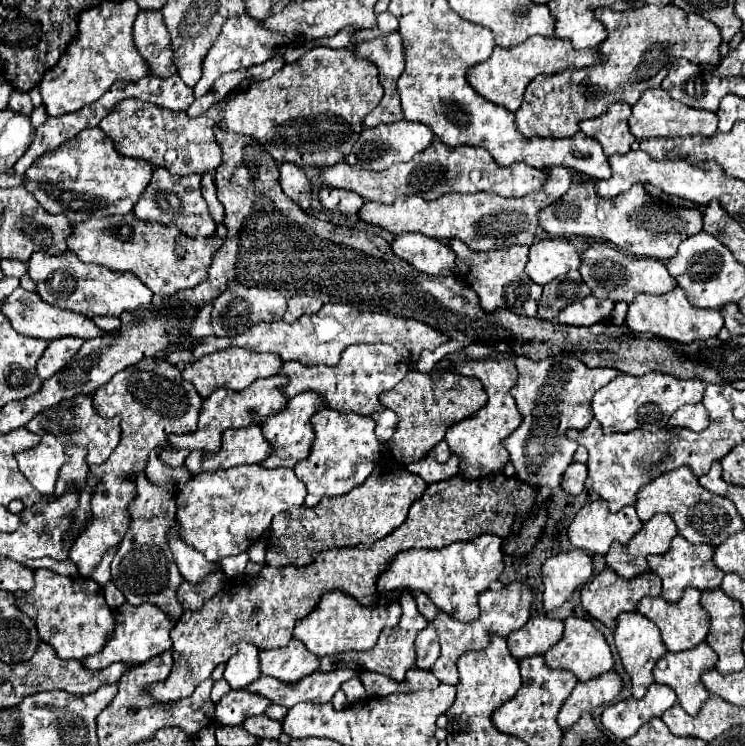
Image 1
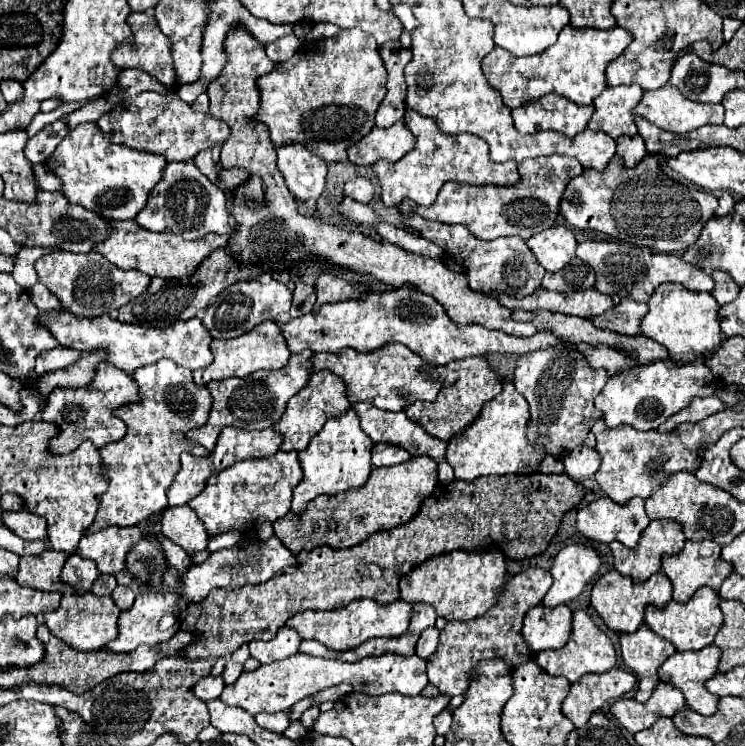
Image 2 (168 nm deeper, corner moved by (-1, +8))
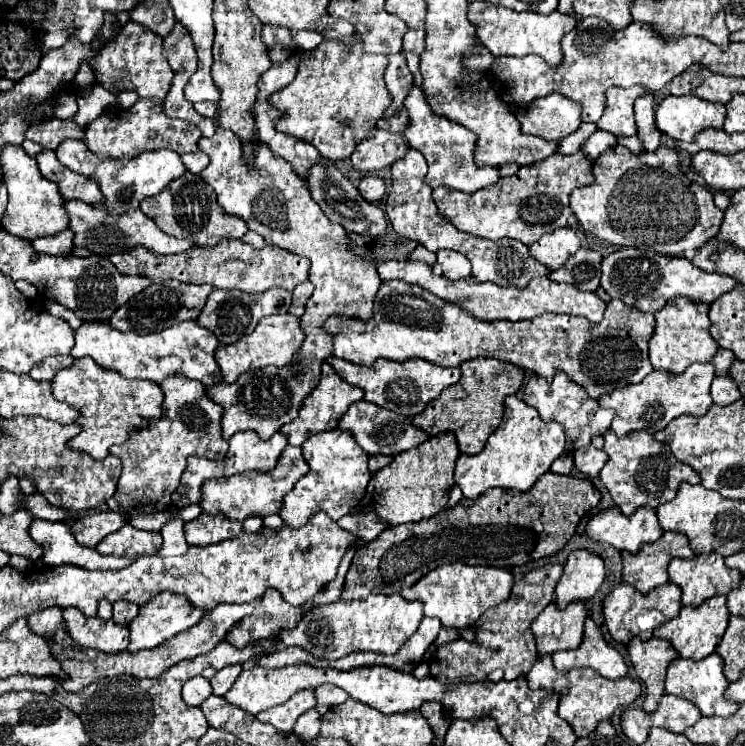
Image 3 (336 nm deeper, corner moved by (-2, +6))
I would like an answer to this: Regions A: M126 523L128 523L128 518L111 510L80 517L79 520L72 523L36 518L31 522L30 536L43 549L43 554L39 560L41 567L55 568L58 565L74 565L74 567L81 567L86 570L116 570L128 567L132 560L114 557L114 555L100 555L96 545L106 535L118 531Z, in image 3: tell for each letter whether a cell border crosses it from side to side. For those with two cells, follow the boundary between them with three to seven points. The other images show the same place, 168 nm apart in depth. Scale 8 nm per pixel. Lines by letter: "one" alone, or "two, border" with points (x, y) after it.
A: two, border (71, 523), (71, 531), (76, 540), (80, 544), (95, 548)

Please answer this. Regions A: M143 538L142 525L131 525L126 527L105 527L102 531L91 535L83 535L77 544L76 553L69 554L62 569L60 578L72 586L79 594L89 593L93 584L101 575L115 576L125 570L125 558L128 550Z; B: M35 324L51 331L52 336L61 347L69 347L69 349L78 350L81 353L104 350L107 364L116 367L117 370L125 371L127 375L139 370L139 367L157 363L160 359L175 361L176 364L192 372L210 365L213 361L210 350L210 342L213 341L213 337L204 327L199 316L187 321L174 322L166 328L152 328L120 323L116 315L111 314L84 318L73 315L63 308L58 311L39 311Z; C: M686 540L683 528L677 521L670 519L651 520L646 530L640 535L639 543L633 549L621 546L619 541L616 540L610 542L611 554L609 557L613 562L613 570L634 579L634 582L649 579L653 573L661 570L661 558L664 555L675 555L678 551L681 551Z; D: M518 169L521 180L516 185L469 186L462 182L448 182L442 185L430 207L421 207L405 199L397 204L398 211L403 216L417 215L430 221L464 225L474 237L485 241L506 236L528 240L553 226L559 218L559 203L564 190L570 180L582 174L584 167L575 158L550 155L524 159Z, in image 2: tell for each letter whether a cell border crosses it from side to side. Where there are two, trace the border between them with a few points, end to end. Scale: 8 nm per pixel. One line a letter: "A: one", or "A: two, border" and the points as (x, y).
A: two, border (77, 552), (85, 558), (91, 559), (101, 574)
B: one
C: one
D: one

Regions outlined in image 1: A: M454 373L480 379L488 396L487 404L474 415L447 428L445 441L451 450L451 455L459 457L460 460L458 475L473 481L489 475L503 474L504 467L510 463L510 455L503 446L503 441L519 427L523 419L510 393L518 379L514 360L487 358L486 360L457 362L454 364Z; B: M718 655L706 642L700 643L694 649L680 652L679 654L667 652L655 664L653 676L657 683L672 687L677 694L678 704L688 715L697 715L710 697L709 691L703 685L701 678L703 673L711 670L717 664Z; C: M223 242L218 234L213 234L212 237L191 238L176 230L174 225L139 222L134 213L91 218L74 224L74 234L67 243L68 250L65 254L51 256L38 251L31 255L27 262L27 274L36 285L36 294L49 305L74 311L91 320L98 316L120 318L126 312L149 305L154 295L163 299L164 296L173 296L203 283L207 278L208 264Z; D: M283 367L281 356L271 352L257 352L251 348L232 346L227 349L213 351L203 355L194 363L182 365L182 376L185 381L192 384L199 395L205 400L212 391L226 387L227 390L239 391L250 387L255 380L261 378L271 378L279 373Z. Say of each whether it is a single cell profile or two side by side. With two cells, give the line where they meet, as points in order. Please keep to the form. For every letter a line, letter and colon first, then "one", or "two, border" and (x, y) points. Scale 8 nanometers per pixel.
A: one
B: one
C: two, border (68, 250), (72, 250), (85, 262), (100, 264), (120, 272), (132, 272), (154, 294)
D: one

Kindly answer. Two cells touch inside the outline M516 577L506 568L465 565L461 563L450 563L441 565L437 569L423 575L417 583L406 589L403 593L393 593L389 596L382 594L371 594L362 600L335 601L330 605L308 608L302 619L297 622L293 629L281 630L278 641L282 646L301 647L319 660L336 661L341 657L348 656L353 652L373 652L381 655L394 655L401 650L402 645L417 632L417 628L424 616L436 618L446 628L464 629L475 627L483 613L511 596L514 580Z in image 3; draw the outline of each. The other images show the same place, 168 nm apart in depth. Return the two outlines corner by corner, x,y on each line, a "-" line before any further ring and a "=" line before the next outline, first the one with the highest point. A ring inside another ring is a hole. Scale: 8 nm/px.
450,563
423,575
406,589
408,600
417,600
424,606
424,616
436,618
446,628
475,627
483,613
511,596
516,577
506,568
=
403,593
389,596
371,594
362,600
335,601
330,605
308,608
293,629
281,630
278,641
282,646
301,647
319,660
336,661
353,652
373,652
394,655
417,632
424,618
420,601
408,600

